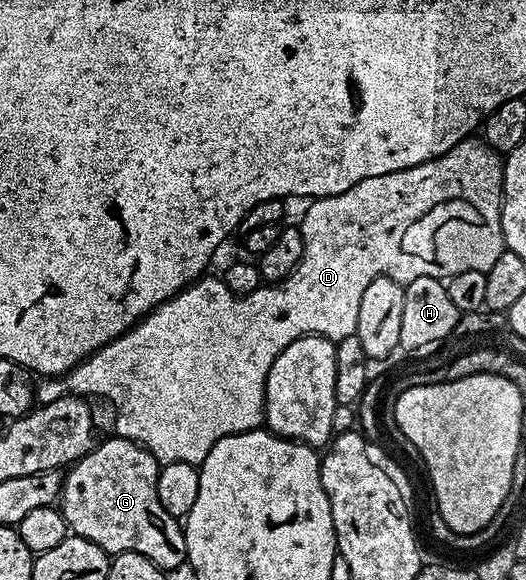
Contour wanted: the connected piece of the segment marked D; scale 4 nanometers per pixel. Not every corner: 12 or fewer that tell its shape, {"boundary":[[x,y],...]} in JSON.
{"boundary":[[482,139],[312,199],[303,253],[204,275],[65,377],[114,435],[200,465],[263,424],[298,336],[365,286],[505,250]]}

